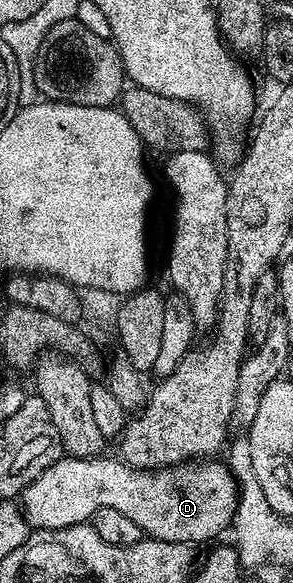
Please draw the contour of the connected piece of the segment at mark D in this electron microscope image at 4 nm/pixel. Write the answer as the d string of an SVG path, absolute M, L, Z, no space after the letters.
M62 455L52 461L19 498L25 522L34 530L62 529L92 522L99 507L111 507L133 520L146 538L190 547L212 542L217 539L212 537L232 526L239 486L224 460L197 459L163 469L135 469L113 457Z

